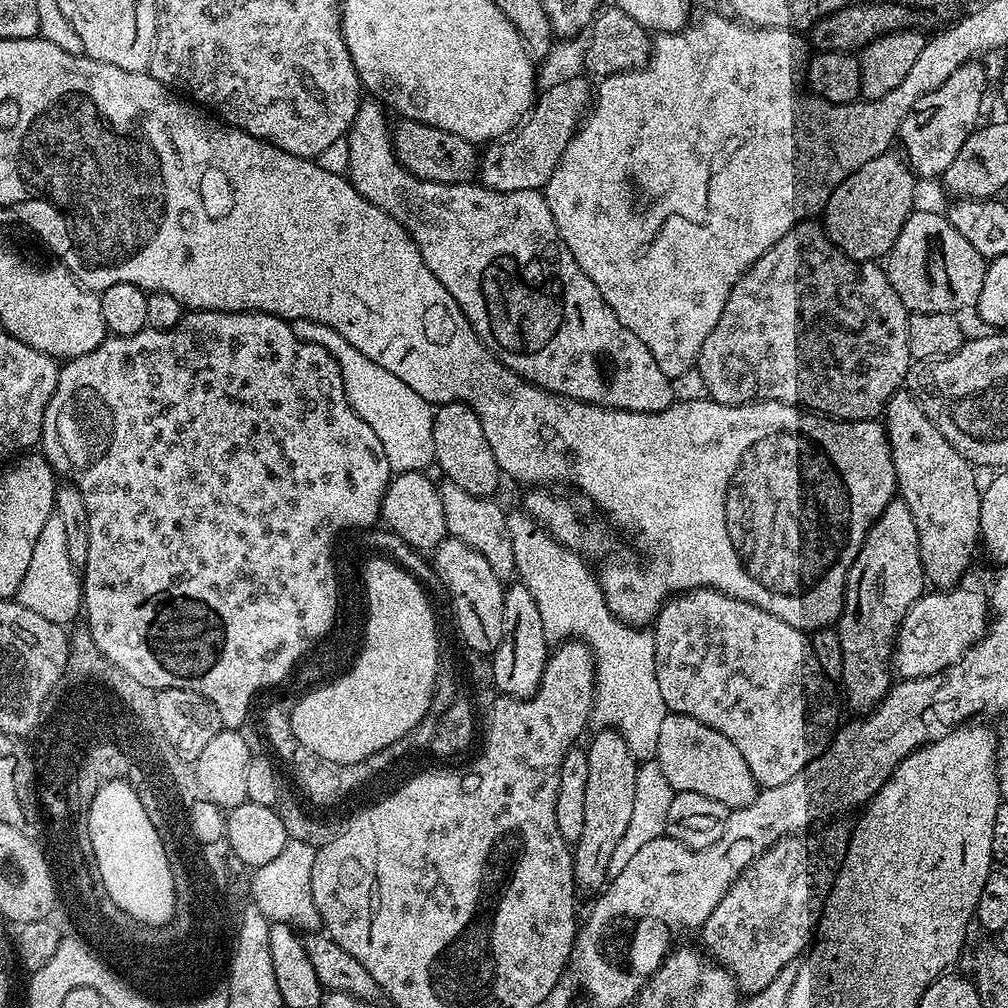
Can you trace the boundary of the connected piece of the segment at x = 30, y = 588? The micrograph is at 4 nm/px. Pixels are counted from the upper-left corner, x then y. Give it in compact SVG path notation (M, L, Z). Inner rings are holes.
M55 514L49 518L46 526L42 526L42 534L38 534L38 542L34 542L34 554L30 558L26 578L22 578L22 586L16 591L15 599L34 610L34 614L42 614L42 618L50 618L50 622L61 626L68 626L76 615L81 615L82 576L70 562L64 524L62 518Z

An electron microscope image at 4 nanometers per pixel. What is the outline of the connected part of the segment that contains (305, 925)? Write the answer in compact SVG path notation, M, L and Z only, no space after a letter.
M297 839L288 840L281 853L265 866L255 869L250 884L253 907L260 909L271 923L289 924L293 928L309 932L321 929L320 915L314 905L310 889L310 874L313 873L316 848Z

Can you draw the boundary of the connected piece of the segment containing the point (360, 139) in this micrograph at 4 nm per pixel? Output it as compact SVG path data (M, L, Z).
M372 98L365 99L357 109L346 137L350 150L346 175L362 198L390 214L410 234L434 278L450 290L454 302L458 302L492 355L531 384L559 396L631 412L661 412L669 408L674 402L670 377L658 370L654 354L618 322L618 314L606 306L598 286L569 257L543 191L499 192L479 182L443 184L410 174L392 151L392 128L383 110Z

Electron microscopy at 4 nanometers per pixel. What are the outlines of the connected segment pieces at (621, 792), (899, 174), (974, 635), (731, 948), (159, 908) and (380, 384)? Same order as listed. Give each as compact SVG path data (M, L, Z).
M600 730L595 733L589 744L586 781L586 811L582 825L582 838L574 845L572 869L576 879L576 887L581 893L596 894L605 887L610 873L608 866L614 854L614 846L630 826L630 814L634 810L634 782L638 762L630 754L626 742L615 730Z
M887 150L850 178L846 178L830 194L822 209L822 227L829 238L852 260L875 260L887 257L894 246L906 218L914 211L918 177L899 151Z
M957 586L951 590L928 590L918 597L914 606L902 618L900 628L896 632L894 645L894 672L897 677L906 680L917 680L930 674L938 674L946 666L958 662L970 646L974 646L984 637L990 623L990 600L987 595L975 592L972 588Z
M832 824L829 828L819 828L807 834L785 836L766 849L756 863L732 883L730 890L726 890L724 897L698 929L698 936L704 943L703 951L732 977L741 993L766 990L780 971L799 961L805 949L813 943L816 925L820 922L824 904L836 881L836 871L848 853L850 835L849 825Z
M125 779L112 780L97 790L89 810L92 839L96 858L103 869L107 888L128 911L140 919L162 921L168 917L172 905L172 885L164 854L152 831L152 822L142 808L138 794Z
M309 320L291 321L294 334L300 340L322 346L338 362L338 370L342 374L342 386L348 404L374 430L378 442L382 442L382 450L386 450L386 458L390 462L393 473L423 472L434 464L432 454L432 418L433 405L428 404L402 378L394 378L390 370L382 370L378 362L370 362L362 350L354 350L342 334L330 330L330 326L315 324Z

